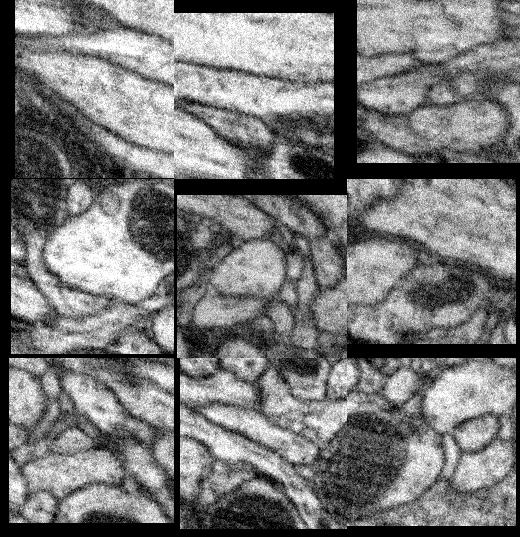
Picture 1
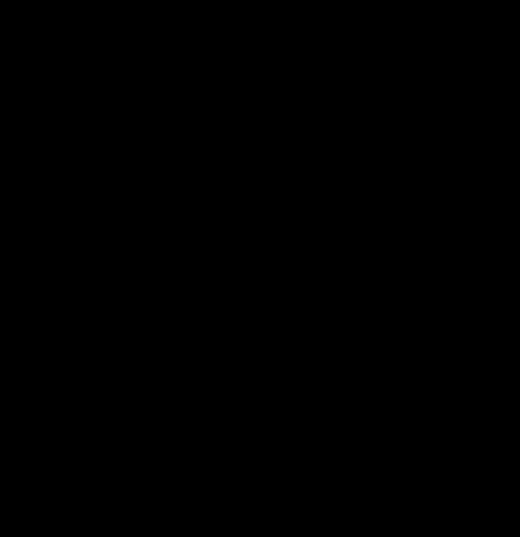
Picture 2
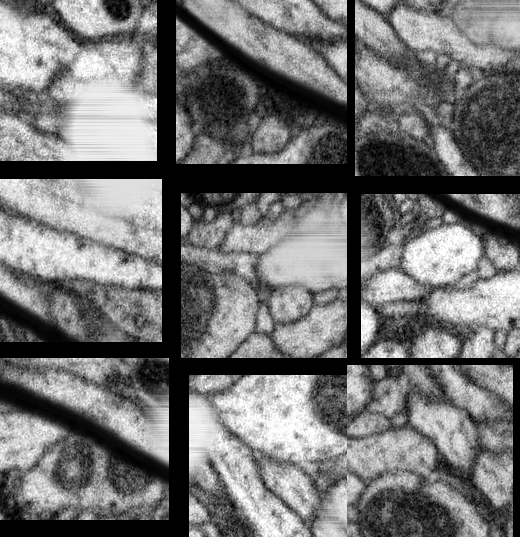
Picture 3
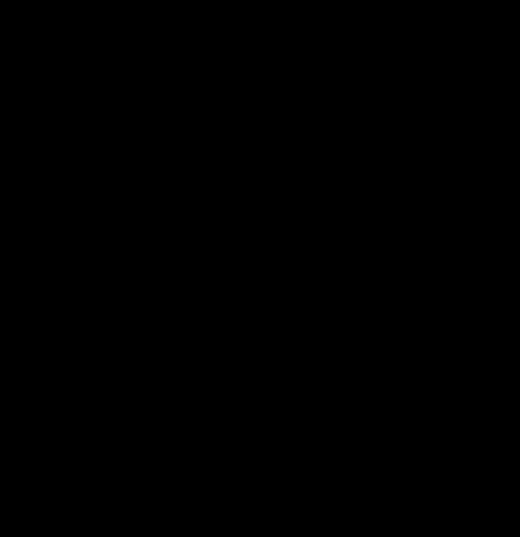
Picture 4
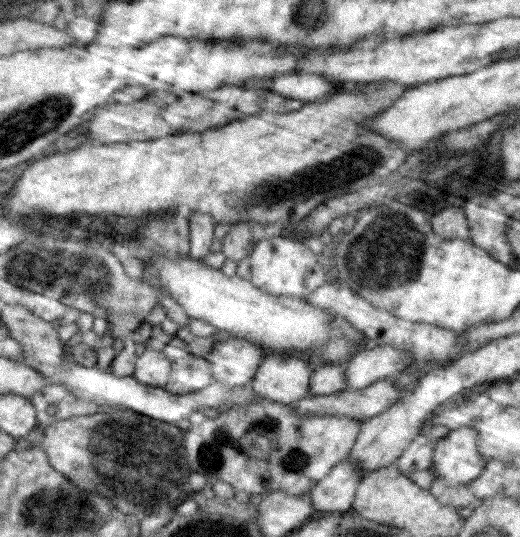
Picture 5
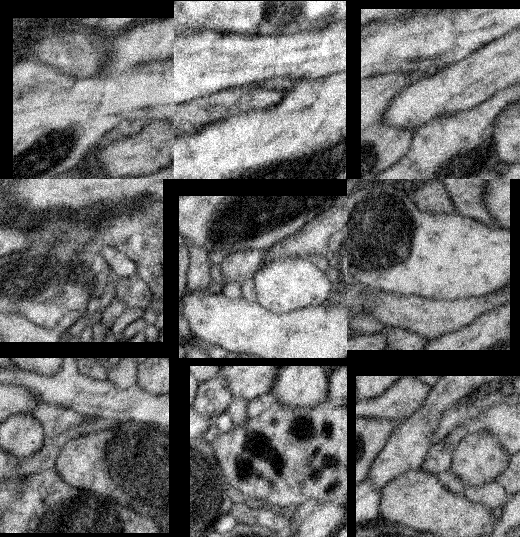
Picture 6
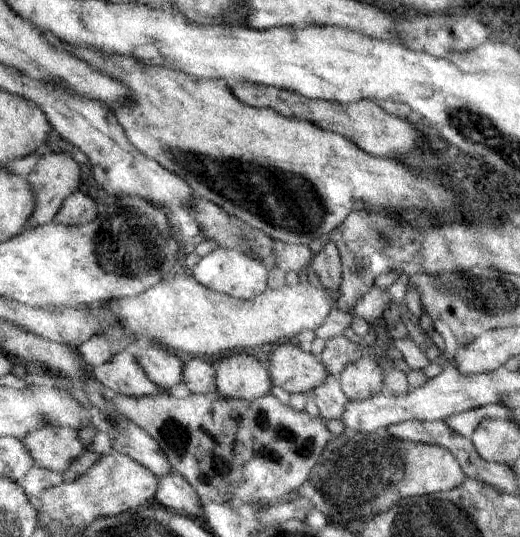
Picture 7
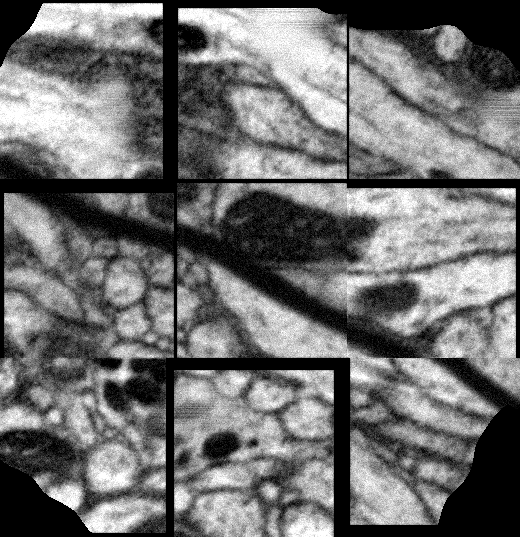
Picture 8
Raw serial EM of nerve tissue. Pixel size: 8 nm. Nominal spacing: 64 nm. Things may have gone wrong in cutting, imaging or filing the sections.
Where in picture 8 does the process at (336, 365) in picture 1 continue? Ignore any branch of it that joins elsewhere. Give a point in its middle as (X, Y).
(123, 284)

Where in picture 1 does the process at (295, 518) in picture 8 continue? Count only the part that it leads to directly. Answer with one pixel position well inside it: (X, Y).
(17, 398)

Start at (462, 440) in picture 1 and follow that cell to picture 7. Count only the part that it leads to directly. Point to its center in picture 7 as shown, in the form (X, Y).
(497, 440)

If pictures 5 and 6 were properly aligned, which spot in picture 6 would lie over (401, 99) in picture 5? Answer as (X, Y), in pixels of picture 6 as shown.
(395, 93)

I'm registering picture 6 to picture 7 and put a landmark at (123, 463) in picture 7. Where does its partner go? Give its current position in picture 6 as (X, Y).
(404, 481)

